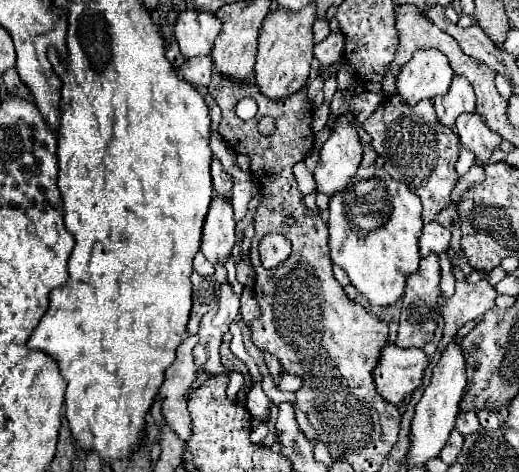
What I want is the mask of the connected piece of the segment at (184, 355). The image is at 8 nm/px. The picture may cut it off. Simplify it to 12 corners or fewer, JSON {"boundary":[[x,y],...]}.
{"boundary":[[196,335],[176,349],[160,389],[166,425],[186,441],[192,421],[186,395],[198,379]]}

